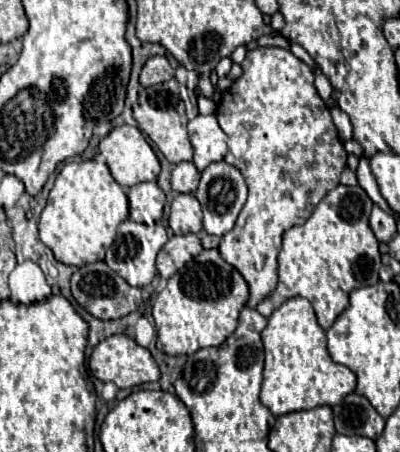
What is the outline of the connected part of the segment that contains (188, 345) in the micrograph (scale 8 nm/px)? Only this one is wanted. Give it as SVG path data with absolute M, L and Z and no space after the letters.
M203 249L167 281L153 303L159 351L165 355L193 355L203 347L221 345L235 331L239 311L247 299L249 289L241 273L221 259L217 249Z

